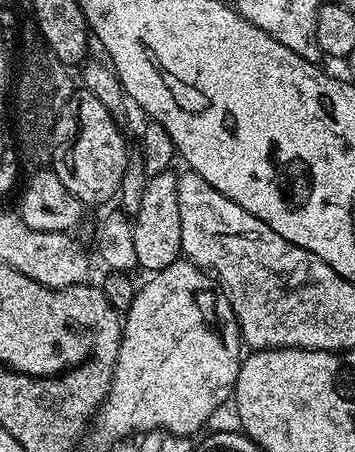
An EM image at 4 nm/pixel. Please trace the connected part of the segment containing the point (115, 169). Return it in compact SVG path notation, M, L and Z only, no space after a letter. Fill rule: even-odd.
M87 92L81 95L74 102L76 139L73 140L68 154L53 153L50 166L56 171L58 180L62 180L62 184L66 184L66 188L70 188L70 192L74 192L80 202L92 207L99 202L108 202L111 198L113 201L117 197L120 181L126 172L130 147L124 139L125 131L114 122L98 97Z

